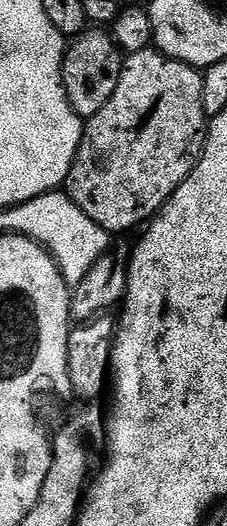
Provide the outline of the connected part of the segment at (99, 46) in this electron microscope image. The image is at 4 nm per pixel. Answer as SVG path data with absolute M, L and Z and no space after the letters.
M91 29L69 43L62 61L62 83L79 118L89 120L96 112L100 112L100 108L104 108L104 104L108 104L108 100L112 100L116 84L120 84L123 61L124 55L113 37L101 29Z

